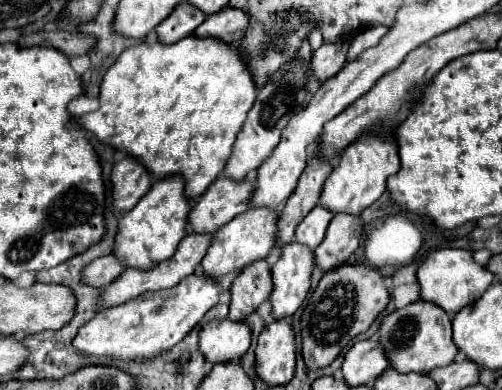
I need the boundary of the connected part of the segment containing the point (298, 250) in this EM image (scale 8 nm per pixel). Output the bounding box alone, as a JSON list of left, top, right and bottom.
[271,242,315,320]

